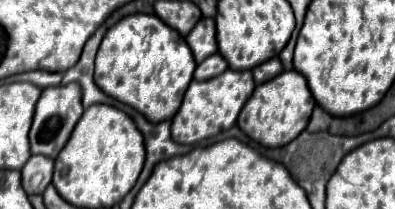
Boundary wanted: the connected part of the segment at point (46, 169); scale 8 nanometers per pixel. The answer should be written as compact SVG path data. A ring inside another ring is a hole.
M32 155L28 163L22 167L22 185L26 193L42 193L52 183L52 171L54 171L54 159L48 159L44 155ZM36 173L42 175L42 183L38 187L32 187L30 179Z

